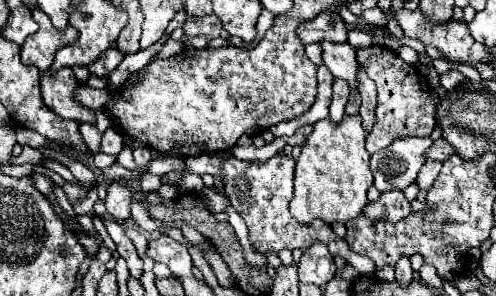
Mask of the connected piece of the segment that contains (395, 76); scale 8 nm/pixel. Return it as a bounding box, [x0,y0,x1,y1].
[357,45,435,153]

